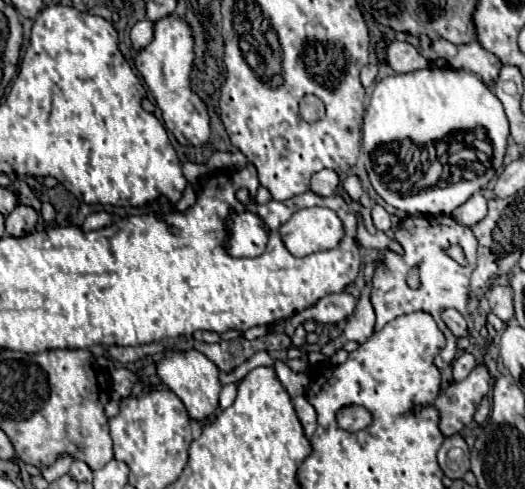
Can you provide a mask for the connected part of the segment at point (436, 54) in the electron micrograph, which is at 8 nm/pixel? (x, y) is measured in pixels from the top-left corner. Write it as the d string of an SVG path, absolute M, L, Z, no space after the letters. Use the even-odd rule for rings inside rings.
M437 39L429 49L423 51L425 59L433 67L453 67L475 73L485 85L491 85L501 69L499 59L485 51L477 41L469 45L453 45L451 41Z

